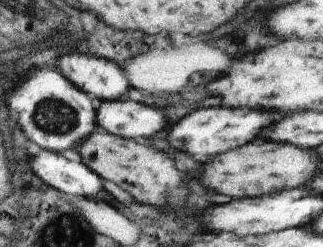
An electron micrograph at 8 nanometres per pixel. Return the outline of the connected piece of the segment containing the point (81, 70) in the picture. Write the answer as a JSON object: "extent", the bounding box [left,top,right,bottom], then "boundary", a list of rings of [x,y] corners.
{"extent":[55,53,131,100],"boundary":[[[58,53],[55,59],[55,70],[91,100],[126,100],[126,89],[131,85],[114,61],[88,53]]]}

